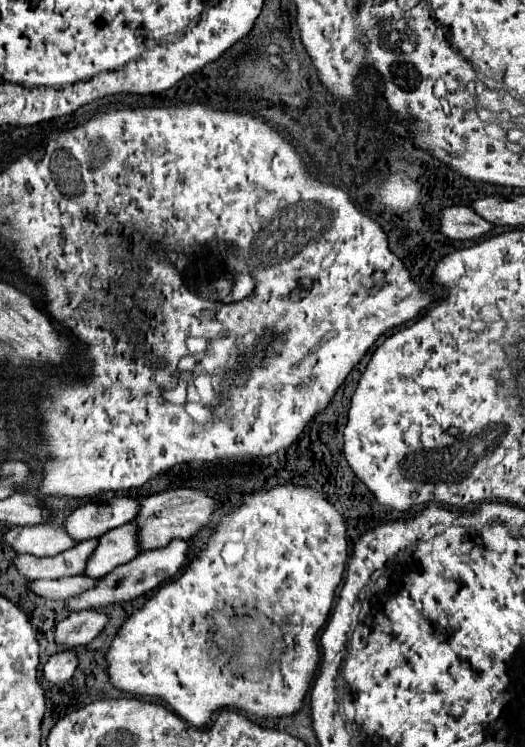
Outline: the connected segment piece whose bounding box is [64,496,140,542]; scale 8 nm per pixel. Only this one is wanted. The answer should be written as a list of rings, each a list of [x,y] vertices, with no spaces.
[[[128,496],[114,498],[104,504],[88,502],[76,508],[68,516],[64,528],[68,530],[68,534],[74,534],[78,542],[88,540],[88,538],[98,538],[106,534],[108,530],[134,520],[138,510],[140,510],[140,500],[128,498]]]

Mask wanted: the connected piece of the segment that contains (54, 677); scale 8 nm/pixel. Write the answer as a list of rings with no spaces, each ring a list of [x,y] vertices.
[[[62,650],[60,654],[50,656],[50,660],[44,666],[44,678],[48,678],[50,682],[58,684],[58,682],[66,682],[72,678],[74,670],[78,666],[78,656],[74,650]]]

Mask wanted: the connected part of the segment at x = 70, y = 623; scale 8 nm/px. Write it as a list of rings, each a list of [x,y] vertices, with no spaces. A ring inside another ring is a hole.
[[[80,610],[56,626],[56,642],[62,648],[78,648],[92,642],[108,624],[110,616],[98,610]]]

